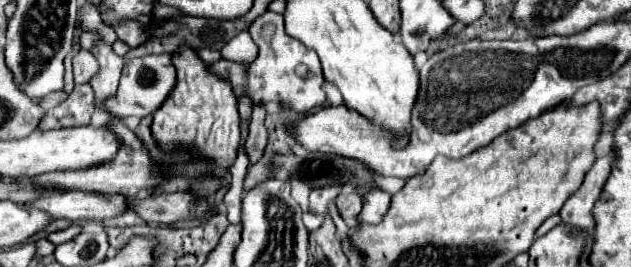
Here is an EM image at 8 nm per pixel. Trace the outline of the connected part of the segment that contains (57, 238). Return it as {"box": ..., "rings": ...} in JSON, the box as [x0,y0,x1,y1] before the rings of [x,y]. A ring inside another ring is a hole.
{"box":[47,225,81,247],"rings":[[[71,225],[71,227],[63,229],[63,231],[49,233],[47,239],[49,239],[49,243],[53,243],[53,245],[57,247],[57,245],[61,245],[61,243],[65,243],[65,241],[71,241],[71,239],[73,239],[75,235],[79,235],[79,233],[81,233],[81,227],[79,227],[79,225]]]}

